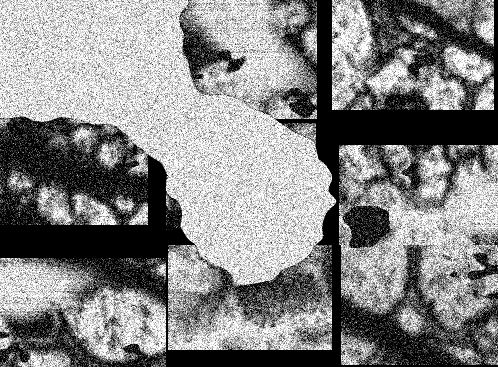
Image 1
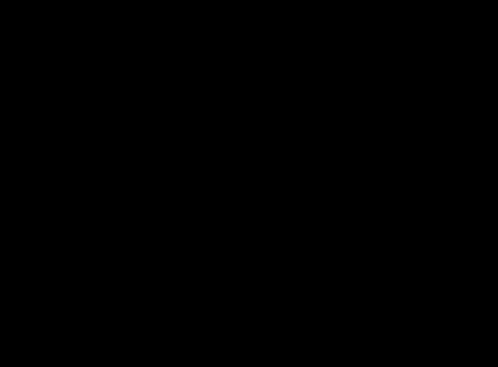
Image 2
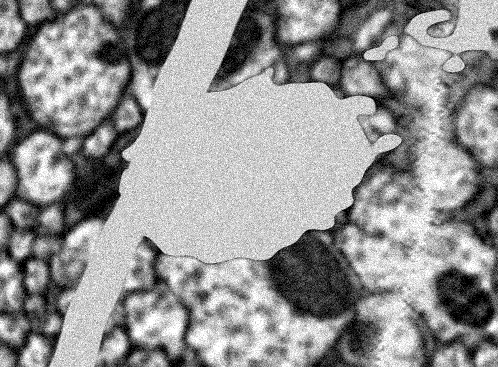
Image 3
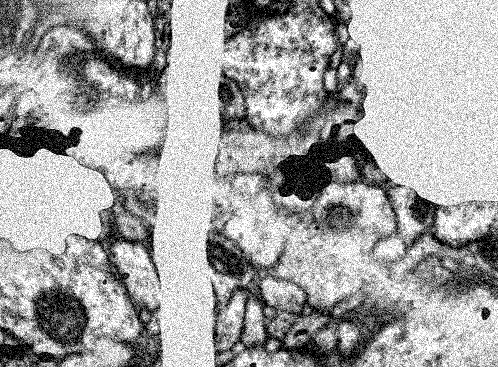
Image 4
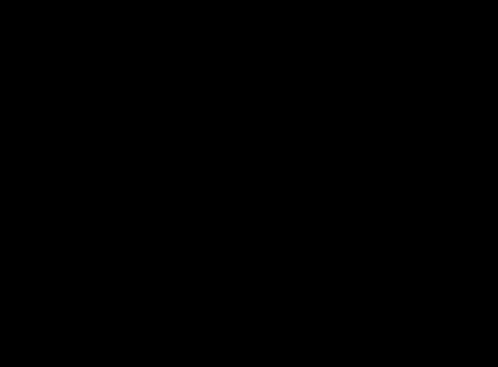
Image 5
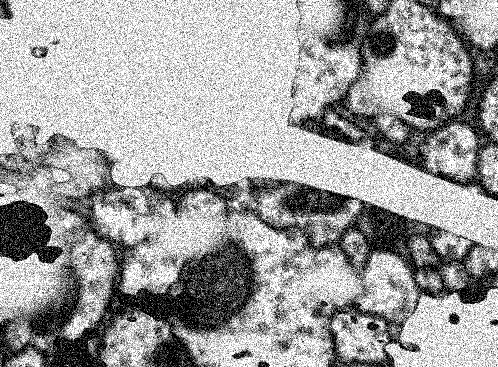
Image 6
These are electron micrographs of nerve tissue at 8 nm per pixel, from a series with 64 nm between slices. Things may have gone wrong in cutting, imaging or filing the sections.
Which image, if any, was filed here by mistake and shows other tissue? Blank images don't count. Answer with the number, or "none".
4

